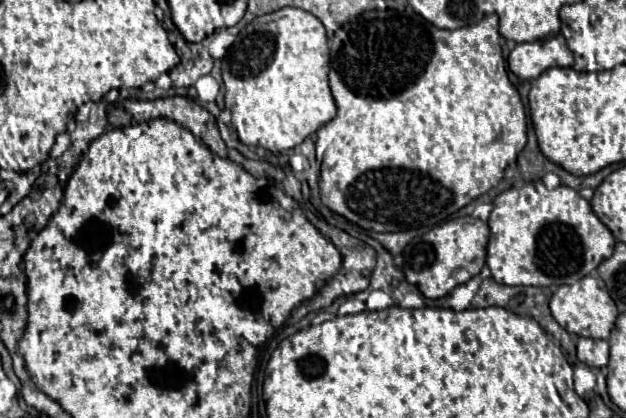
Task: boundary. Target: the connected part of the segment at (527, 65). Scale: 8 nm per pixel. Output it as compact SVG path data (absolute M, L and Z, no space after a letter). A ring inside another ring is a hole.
M563 35L547 41L519 43L507 59L509 69L521 79L535 79L551 67L571 67L573 53L569 51Z

